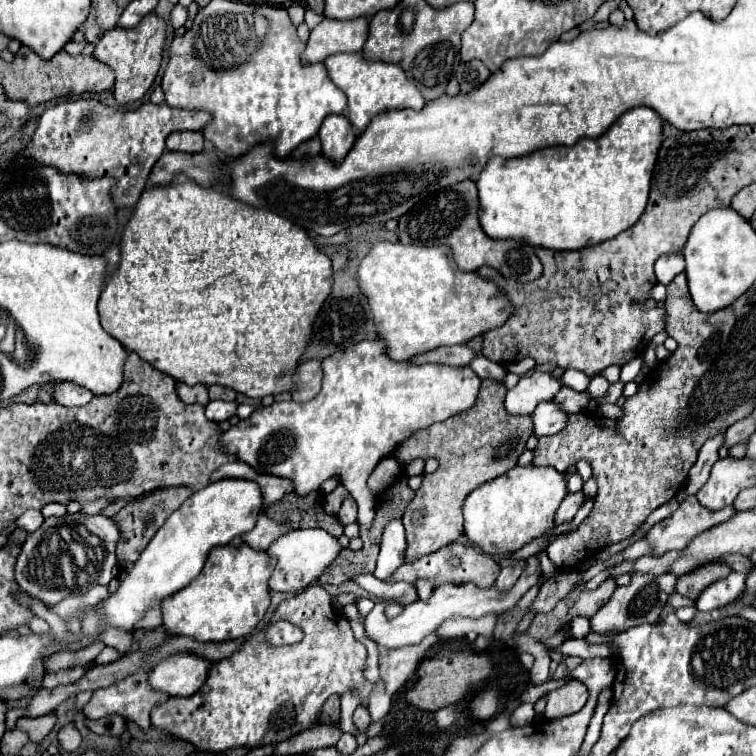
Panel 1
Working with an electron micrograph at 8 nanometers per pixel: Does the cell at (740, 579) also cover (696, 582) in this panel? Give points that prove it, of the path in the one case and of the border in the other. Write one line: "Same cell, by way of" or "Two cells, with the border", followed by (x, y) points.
Two cells, with the border (695, 601), (706, 588), (710, 587), (710, 584), (726, 579), (733, 571)

